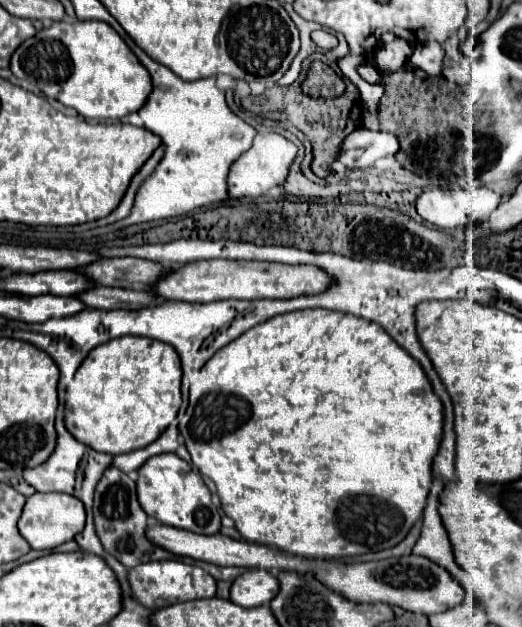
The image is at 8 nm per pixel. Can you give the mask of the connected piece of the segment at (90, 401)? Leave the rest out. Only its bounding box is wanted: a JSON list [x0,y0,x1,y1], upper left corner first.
[64,336,182,454]

